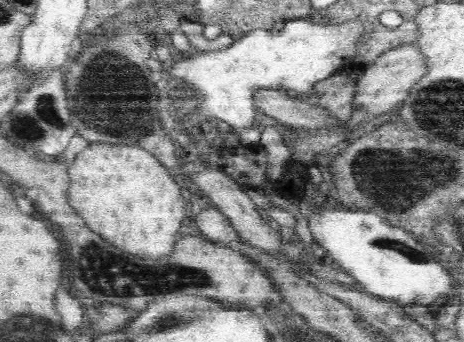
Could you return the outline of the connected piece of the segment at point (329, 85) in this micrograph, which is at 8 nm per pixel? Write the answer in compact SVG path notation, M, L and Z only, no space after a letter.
M338 72L314 84L312 92L319 96L320 107L334 115L338 121L345 123L353 111L356 83L350 75Z

